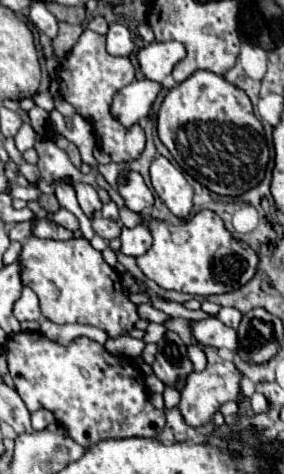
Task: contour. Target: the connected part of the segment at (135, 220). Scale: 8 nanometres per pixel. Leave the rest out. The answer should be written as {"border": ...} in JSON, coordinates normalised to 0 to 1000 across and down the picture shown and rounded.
{"border":[[[433,437],[433,441],[426,441],[426,466],[433,466],[433,475],[440,475],[440,479],[475,479],[475,475],[511,475],[504,458],[496,458],[489,449],[468,449],[468,445],[454,445],[447,437]]]}

